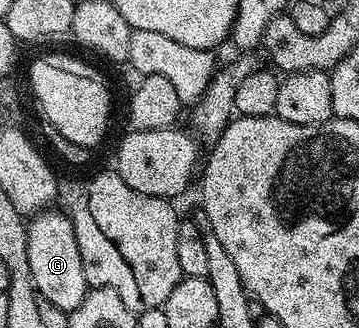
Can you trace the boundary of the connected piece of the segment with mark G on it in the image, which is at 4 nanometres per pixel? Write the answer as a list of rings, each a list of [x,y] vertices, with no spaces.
[[[39,212],[29,219],[26,227],[28,268],[32,272],[32,280],[35,290],[38,291],[38,297],[69,312],[80,308],[80,300],[84,300],[88,287],[71,215],[50,213],[54,212]]]

